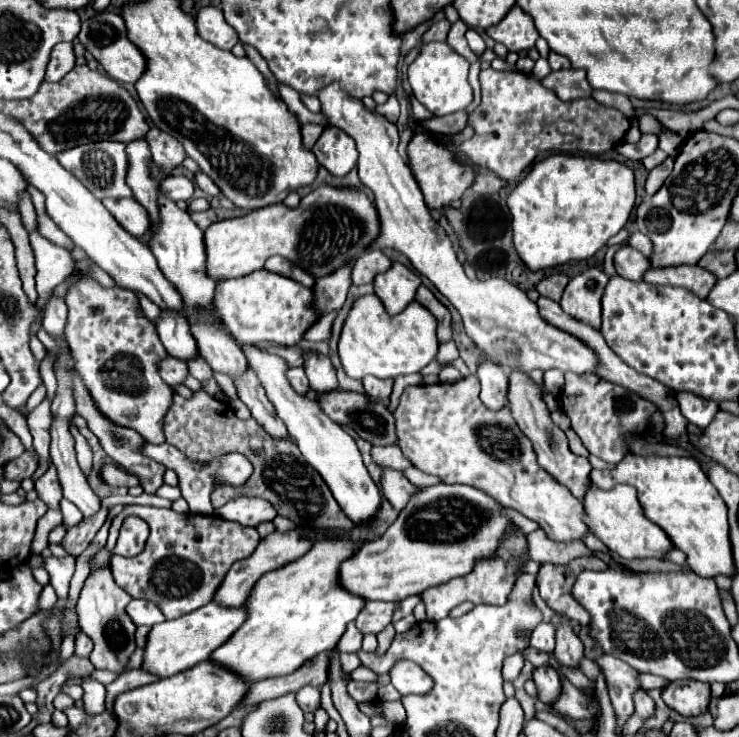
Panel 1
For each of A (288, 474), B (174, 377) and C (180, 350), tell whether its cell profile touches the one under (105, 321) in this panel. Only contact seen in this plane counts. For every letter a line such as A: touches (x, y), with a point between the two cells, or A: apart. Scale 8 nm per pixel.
A: touches (164, 416)
B: touches (159, 373)
C: touches (159, 338)

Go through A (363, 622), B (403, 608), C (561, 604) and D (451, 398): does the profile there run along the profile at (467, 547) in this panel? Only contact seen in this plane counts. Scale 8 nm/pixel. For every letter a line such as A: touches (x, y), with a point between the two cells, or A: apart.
A: touches (382, 601)
B: touches (409, 596)
C: apart
D: touches (475, 488)

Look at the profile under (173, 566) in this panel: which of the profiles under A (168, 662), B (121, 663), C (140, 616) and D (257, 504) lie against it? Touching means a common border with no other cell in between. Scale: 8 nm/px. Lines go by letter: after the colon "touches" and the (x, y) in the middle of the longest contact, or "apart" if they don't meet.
A: touches (189, 612)
B: touches (118, 584)
C: touches (153, 604)
D: touches (234, 521)

